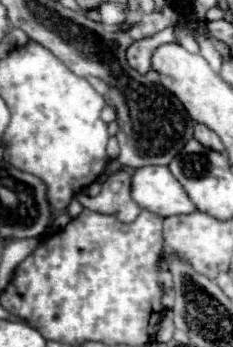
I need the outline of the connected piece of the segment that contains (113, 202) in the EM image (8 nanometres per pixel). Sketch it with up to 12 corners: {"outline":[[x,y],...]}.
{"outline":[[120,170],[84,208],[132,222],[142,212],[130,198],[130,174]]}

